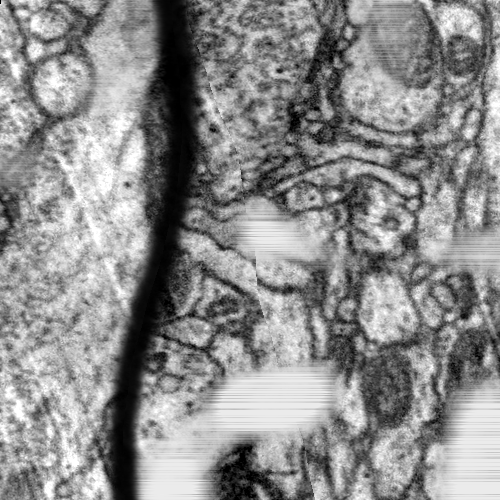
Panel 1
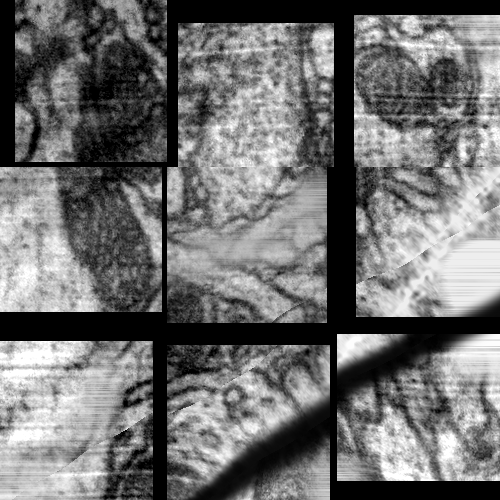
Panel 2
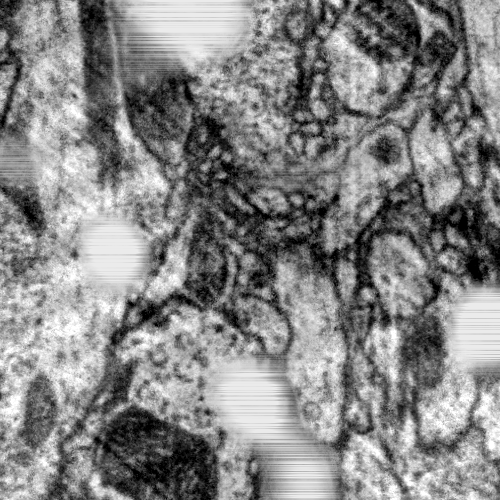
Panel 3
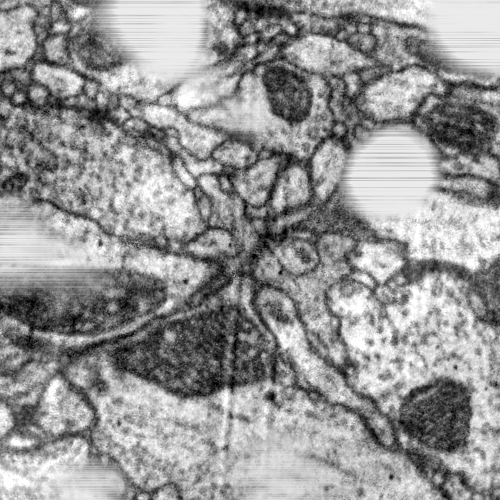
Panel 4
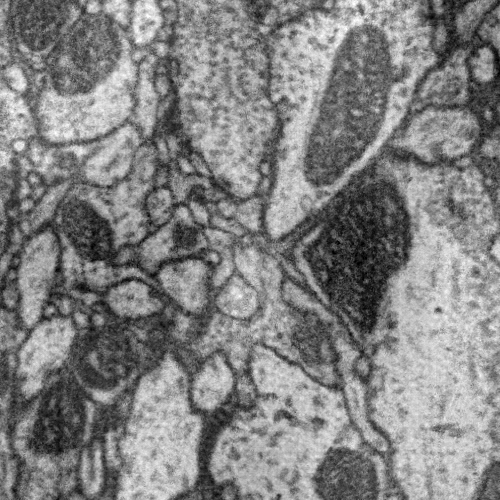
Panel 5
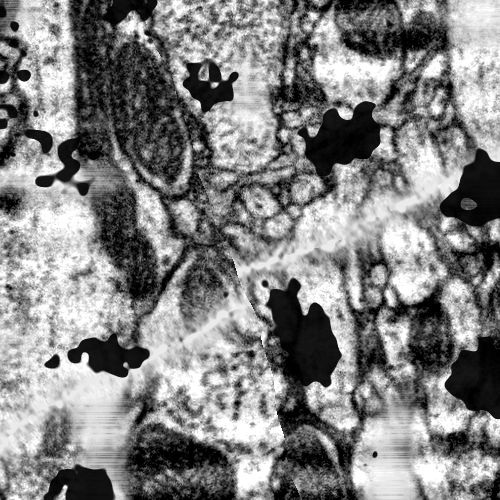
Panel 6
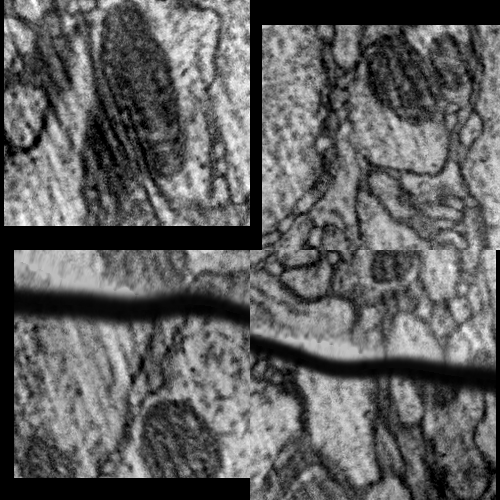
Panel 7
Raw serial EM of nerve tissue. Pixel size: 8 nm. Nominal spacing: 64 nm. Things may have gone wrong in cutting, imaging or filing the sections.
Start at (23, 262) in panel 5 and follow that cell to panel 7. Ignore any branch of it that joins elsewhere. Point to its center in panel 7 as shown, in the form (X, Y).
(439, 262)

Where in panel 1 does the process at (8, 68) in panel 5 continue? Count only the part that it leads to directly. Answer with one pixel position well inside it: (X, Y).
(474, 119)

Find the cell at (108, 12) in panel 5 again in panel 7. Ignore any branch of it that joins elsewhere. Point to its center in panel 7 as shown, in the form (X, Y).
(382, 29)

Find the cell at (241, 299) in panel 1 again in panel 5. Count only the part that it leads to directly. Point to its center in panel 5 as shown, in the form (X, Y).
(236, 299)

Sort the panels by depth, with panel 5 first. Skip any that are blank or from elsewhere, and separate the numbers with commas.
5, 4, 7, 2, 1, 6, 3

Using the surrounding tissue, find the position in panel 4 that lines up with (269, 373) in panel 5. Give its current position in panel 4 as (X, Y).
(360, 308)

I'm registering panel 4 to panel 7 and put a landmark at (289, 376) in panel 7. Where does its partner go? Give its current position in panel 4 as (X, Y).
(399, 266)

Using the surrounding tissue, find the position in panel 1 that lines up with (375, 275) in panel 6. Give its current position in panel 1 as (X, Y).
(338, 303)

